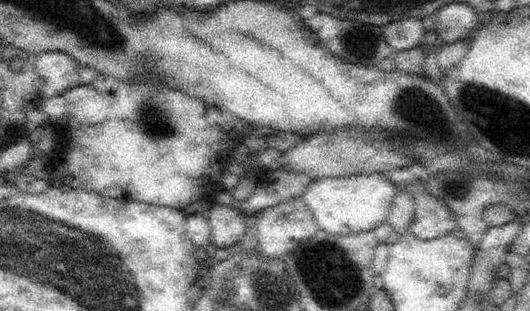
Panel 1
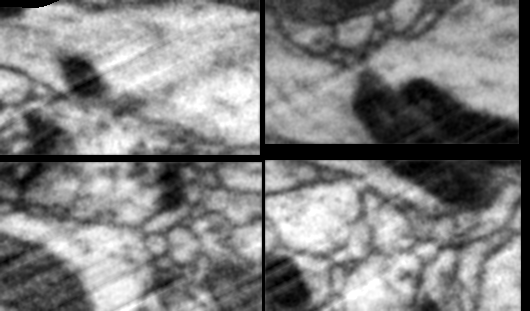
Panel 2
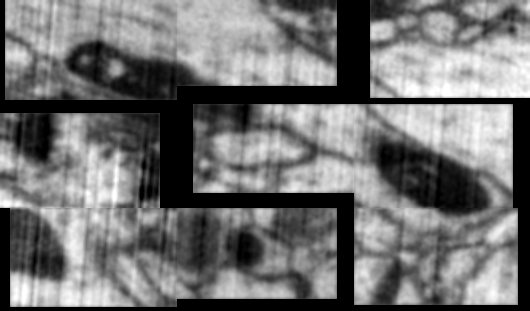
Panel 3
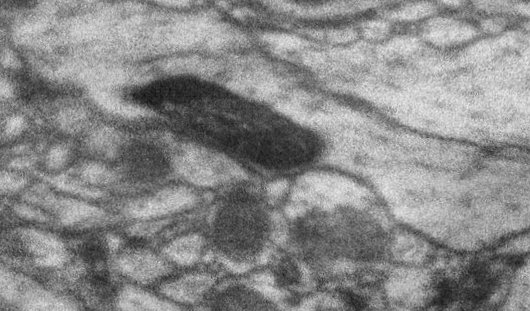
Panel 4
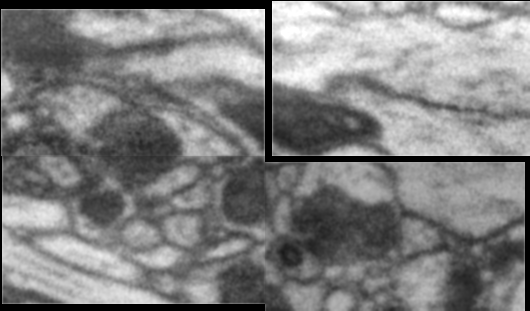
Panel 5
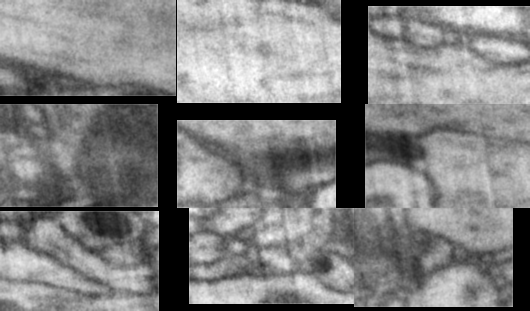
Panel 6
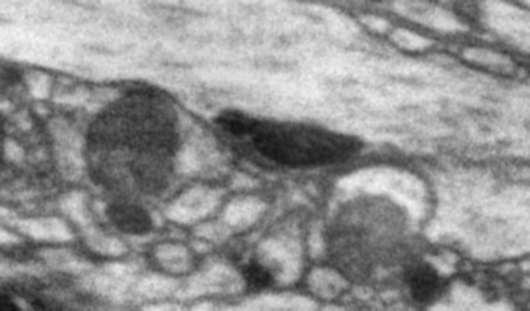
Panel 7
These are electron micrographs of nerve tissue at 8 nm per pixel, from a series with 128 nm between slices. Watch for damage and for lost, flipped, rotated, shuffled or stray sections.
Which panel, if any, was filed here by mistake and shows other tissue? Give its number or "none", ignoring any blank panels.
none

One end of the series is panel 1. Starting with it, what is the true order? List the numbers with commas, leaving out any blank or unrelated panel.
1, 2, 3, 4, 5, 6, 7

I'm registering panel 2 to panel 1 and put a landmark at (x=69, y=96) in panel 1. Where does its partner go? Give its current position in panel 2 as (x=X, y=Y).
(x=28, y=102)

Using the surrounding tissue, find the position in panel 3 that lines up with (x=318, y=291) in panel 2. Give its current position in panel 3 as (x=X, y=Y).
(x=281, y=266)

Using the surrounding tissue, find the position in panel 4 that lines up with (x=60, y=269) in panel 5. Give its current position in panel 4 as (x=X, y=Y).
(x=48, y=298)

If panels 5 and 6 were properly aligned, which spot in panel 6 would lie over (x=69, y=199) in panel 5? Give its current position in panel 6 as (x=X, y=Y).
(x=70, y=224)

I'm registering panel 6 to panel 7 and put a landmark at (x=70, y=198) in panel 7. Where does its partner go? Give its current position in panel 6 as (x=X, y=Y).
(x=49, y=201)

